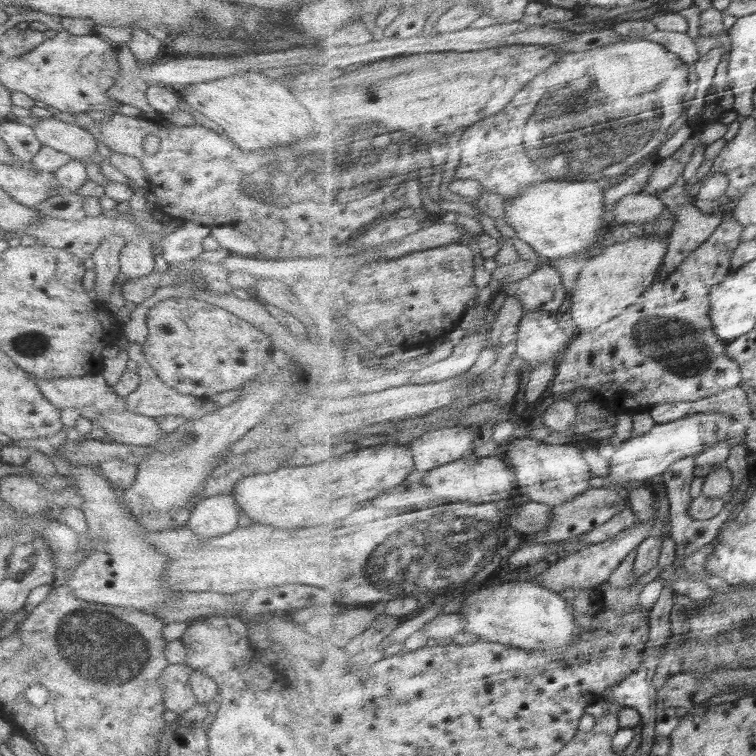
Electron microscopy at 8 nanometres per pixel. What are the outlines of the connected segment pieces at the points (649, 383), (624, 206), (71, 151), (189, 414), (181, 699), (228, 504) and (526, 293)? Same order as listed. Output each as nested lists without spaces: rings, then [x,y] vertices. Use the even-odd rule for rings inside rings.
[[[734,217],[724,221],[668,280],[652,285],[640,301],[626,309],[620,317],[590,334],[575,335],[574,342],[559,362],[559,372],[553,382],[555,402],[572,401],[568,399],[572,392],[578,388],[590,388],[604,408],[618,414],[633,415],[650,412],[656,405],[666,402],[696,402],[739,386],[743,382],[742,368],[730,358],[728,342],[718,337],[714,327],[711,290],[731,273],[732,259],[743,244],[744,230],[745,224]]]
[[[644,192],[631,193],[622,197],[615,206],[617,224],[626,222],[645,223],[658,220],[667,204],[658,196]]]
[[[44,118],[42,121],[35,121],[32,130],[43,145],[68,154],[77,161],[97,152],[94,136],[68,118]]]
[[[122,340],[118,342],[122,349],[126,350],[129,360],[138,364],[136,372],[138,373],[139,385],[136,391],[127,398],[126,409],[129,411],[155,419],[161,416],[174,415],[184,417],[189,421],[202,418],[202,416],[206,416],[206,413],[214,412],[216,409],[220,408],[216,406],[214,402],[210,402],[208,398],[194,398],[194,396],[184,396],[177,393],[174,389],[164,384],[162,380],[158,378],[156,371],[149,366],[142,345]]]
[[[186,663],[169,664],[159,678],[163,684],[165,707],[178,715],[192,708],[195,694],[189,683],[192,668]]]
[[[232,494],[200,499],[191,509],[188,528],[200,538],[228,534],[238,526],[238,504]]]
[[[552,265],[540,267],[524,280],[502,283],[502,291],[508,296],[518,295],[526,313],[546,311],[556,314],[570,295],[561,272]]]

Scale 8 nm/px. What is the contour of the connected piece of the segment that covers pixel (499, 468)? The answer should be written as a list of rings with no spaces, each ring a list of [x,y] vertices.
[[[476,454],[466,456],[456,462],[446,464],[441,468],[426,472],[421,476],[421,482],[430,486],[438,494],[438,504],[452,504],[462,500],[472,502],[502,502],[506,498],[512,500],[514,494],[514,482],[512,482],[512,470],[508,464],[500,458],[478,457]]]

